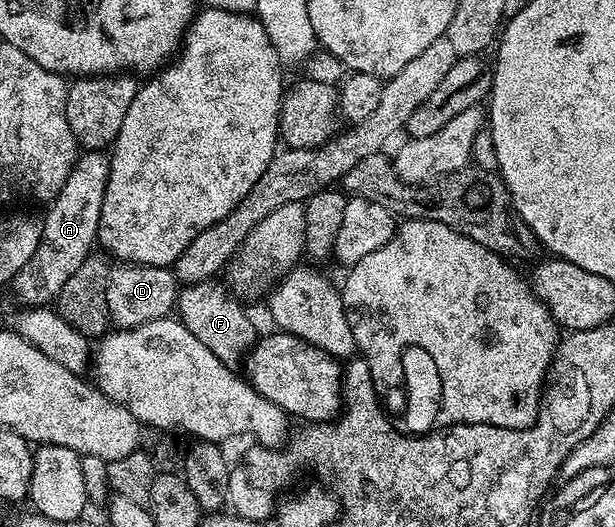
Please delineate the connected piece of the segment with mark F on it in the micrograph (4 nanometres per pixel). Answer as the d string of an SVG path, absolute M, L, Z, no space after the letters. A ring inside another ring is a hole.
M218 280L183 285L176 299L176 314L188 332L192 332L192 336L212 352L212 356L219 358L225 366L234 368L250 353L250 347L257 344L260 331L246 315L242 302L230 296L231 291L226 286L222 287Z

